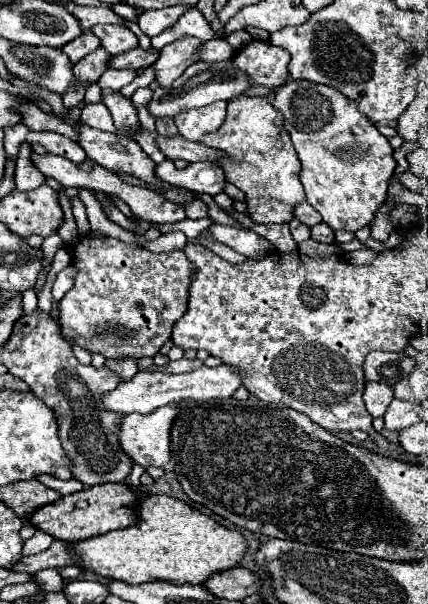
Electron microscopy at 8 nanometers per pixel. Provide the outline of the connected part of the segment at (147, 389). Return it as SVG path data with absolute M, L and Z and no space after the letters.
M220 364L216 368L202 366L188 374L164 374L164 372L138 372L132 380L120 382L116 390L102 394L102 404L108 412L116 414L148 414L166 404L178 404L182 400L210 400L210 398L230 398L242 386L240 374L228 366Z

